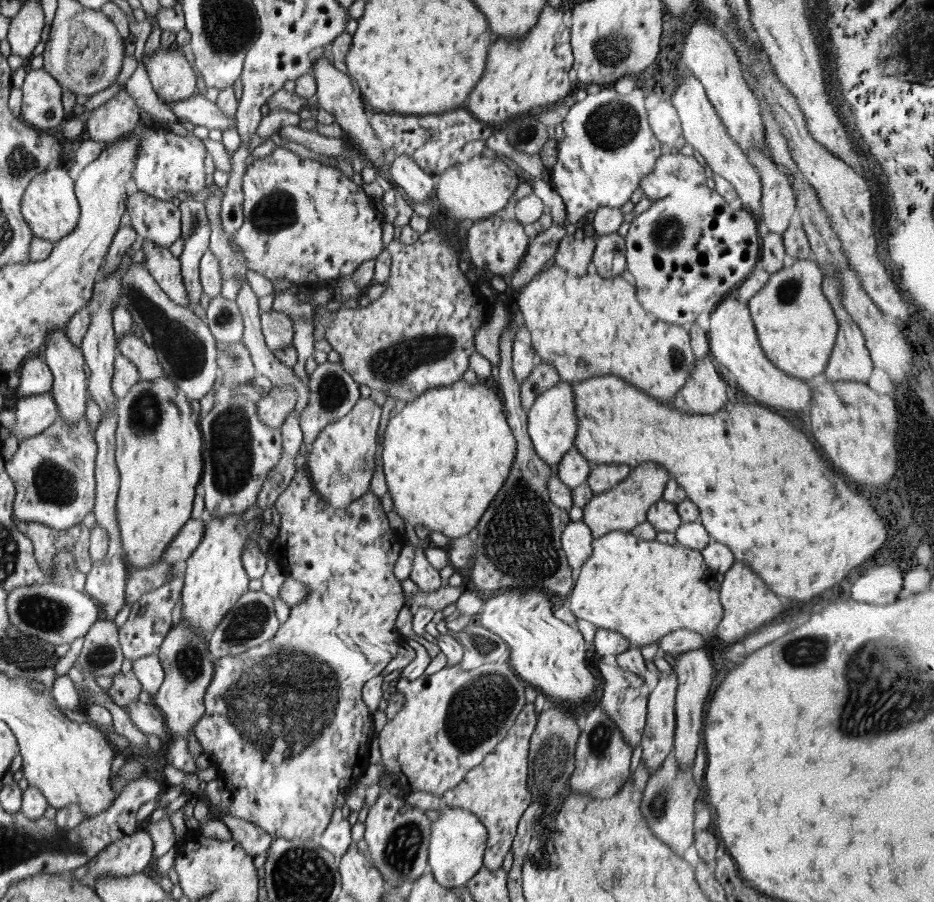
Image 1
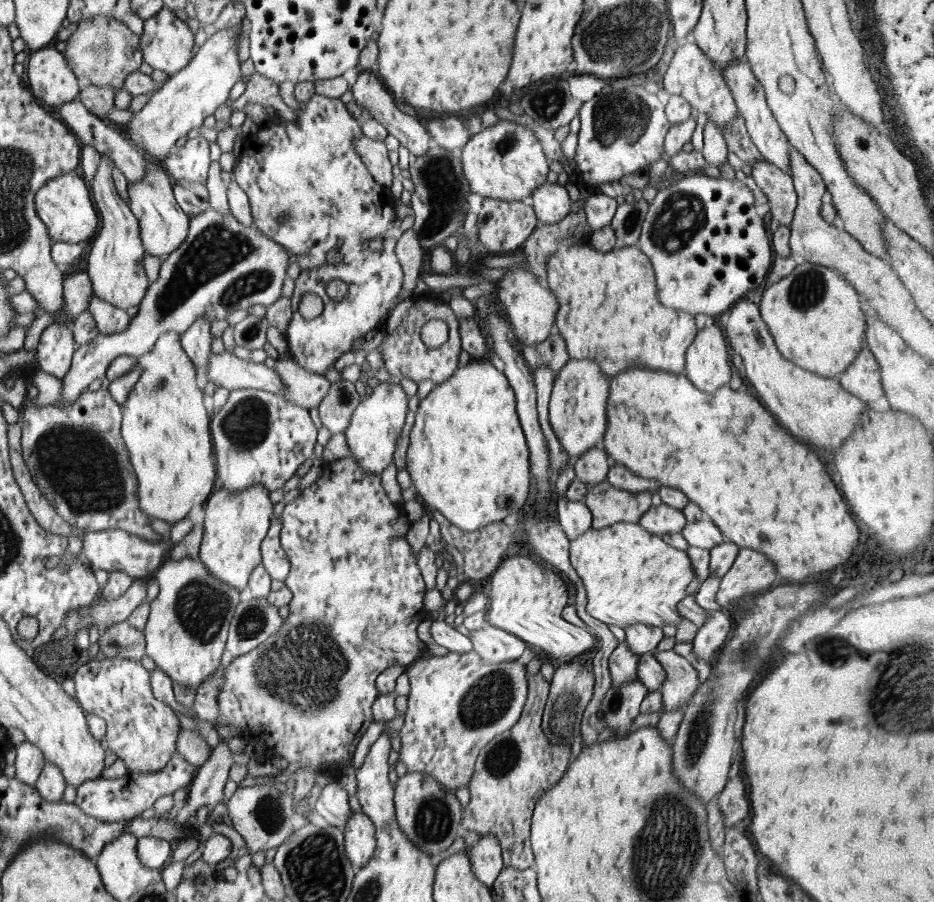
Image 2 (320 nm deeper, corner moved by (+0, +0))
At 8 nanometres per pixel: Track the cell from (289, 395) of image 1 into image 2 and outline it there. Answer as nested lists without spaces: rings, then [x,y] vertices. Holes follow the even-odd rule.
[[[276,355],[274,368],[286,385],[284,398],[298,406],[318,407],[330,390],[331,382],[324,375],[302,368],[290,355]]]

